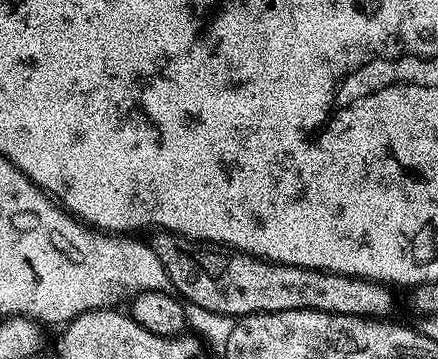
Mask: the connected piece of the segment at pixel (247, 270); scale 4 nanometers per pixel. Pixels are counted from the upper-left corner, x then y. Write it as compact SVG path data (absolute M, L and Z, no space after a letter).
M157 231L152 236L154 237L148 238L147 243L153 248L155 255L159 255L159 263L163 263L163 271L167 271L170 286L190 306L193 304L197 309L206 309L209 313L218 313L221 317L236 319L246 317L252 313L314 309L315 311L327 311L335 315L385 319L390 316L389 312L393 309L394 290L384 281L368 281L366 277L339 275L322 269L308 269L307 267L295 267L294 265L284 265L274 261L264 261L263 258L250 253L230 249L228 245L194 241L191 237L180 237L178 233Z

